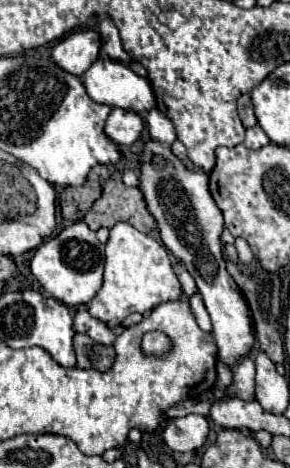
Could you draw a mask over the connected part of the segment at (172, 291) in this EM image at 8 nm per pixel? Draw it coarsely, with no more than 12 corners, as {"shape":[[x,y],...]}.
{"shape":[[127,222],[111,228],[91,316],[179,300],[171,258]]}

